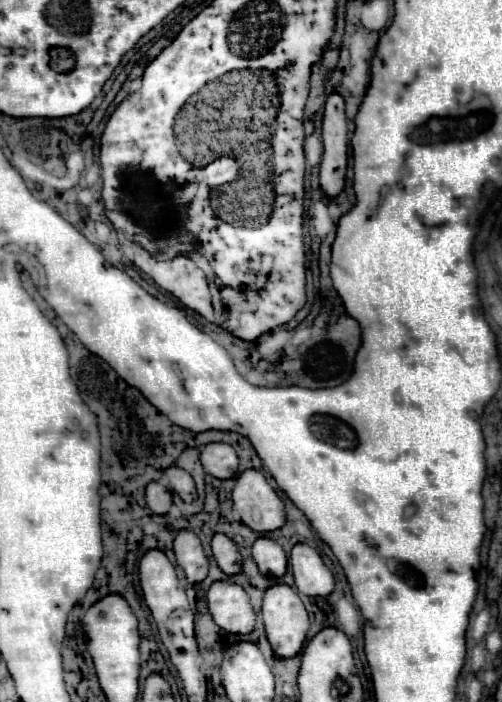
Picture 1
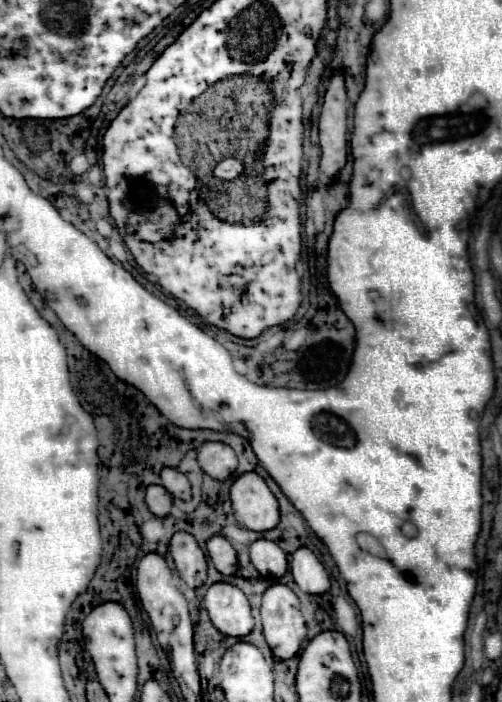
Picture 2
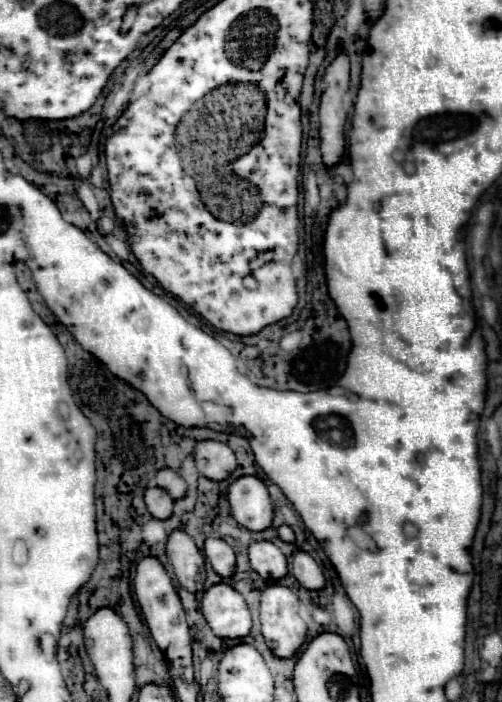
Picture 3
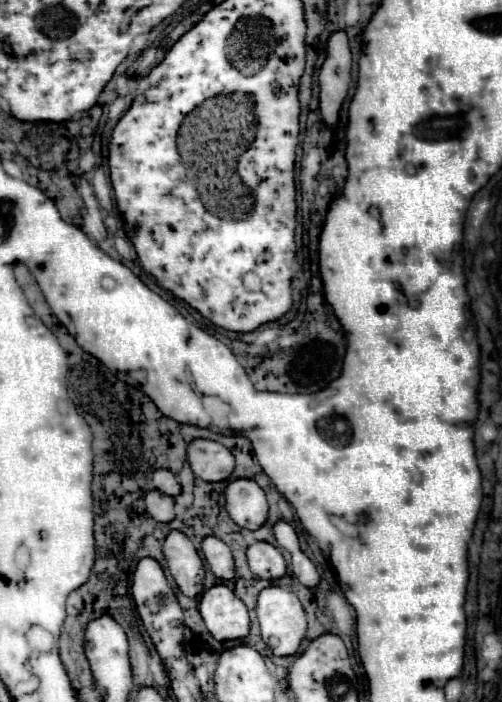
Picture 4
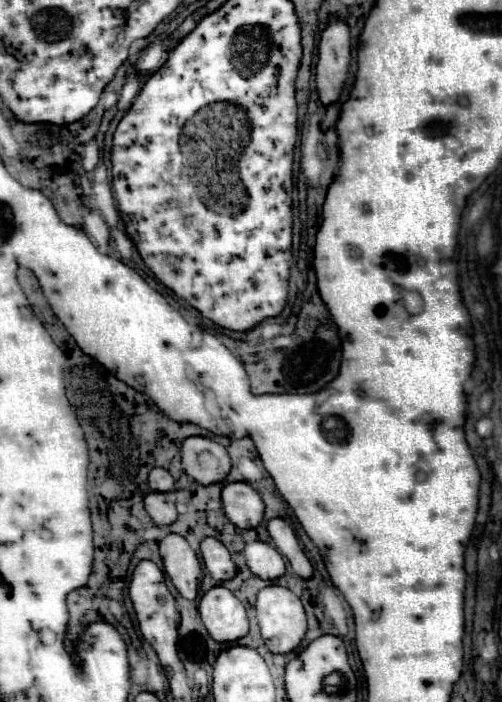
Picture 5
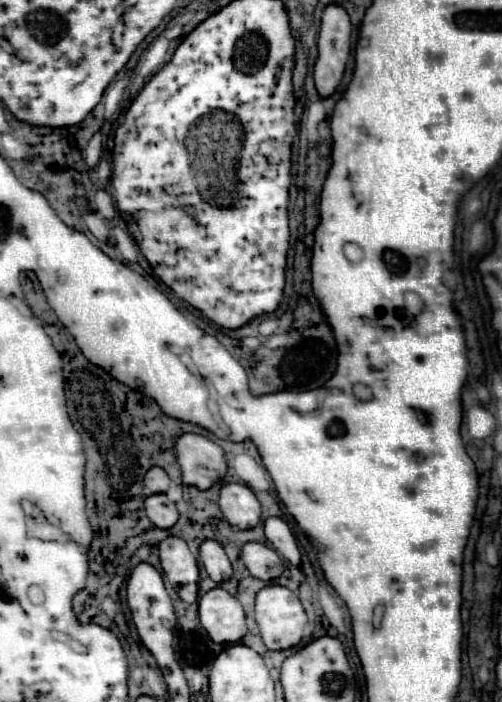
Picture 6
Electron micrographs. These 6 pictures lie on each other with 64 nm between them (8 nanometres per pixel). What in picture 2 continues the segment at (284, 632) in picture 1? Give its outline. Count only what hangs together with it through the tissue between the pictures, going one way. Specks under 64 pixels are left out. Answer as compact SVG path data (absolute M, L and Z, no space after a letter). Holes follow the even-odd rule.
M272 584L264 596L262 596L262 626L268 646L272 648L272 654L280 660L294 658L298 650L302 648L302 642L306 640L306 620L300 612L300 600L298 596L284 584Z

